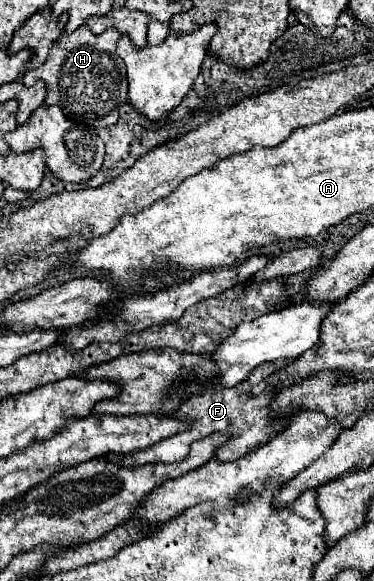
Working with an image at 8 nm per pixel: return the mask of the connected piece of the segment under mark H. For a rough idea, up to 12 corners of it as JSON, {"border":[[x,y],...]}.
{"border":[[118,30],[60,36],[24,84],[74,122],[110,126],[128,102]]}

